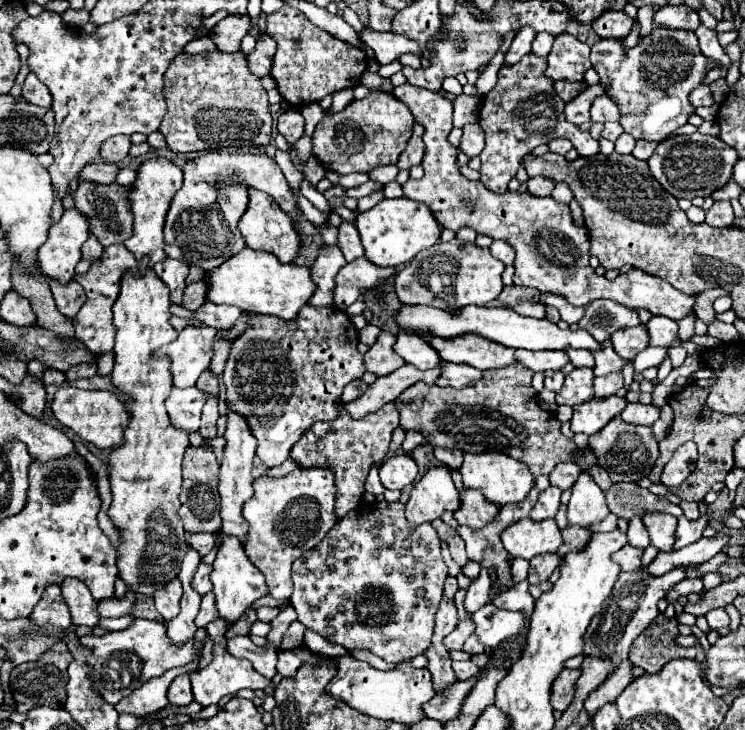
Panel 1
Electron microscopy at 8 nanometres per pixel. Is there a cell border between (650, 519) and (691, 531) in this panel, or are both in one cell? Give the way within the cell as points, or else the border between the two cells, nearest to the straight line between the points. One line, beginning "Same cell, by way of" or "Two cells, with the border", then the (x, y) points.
Two cells, with the border (672, 551), (673, 544), (676, 540), (676, 529), (678, 526), (678, 519)

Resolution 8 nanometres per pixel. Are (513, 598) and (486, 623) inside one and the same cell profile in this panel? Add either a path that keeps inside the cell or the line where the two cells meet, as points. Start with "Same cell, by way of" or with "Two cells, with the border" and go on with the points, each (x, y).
Two cells, with the border (492, 603), (497, 608), (503, 610), (525, 611), (526, 615), (529, 616)

